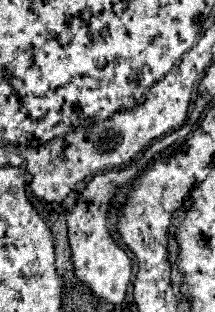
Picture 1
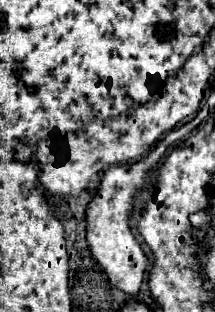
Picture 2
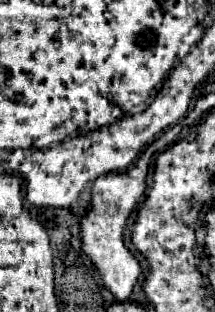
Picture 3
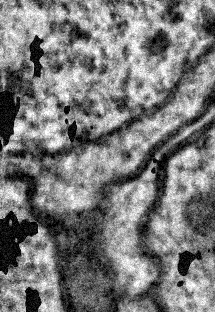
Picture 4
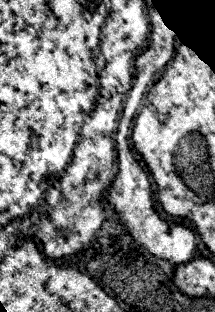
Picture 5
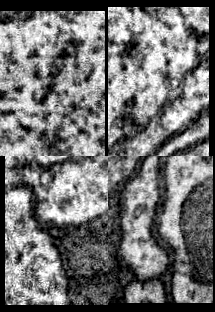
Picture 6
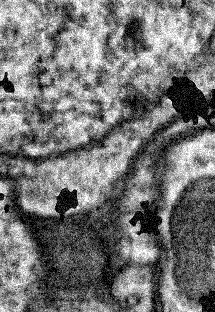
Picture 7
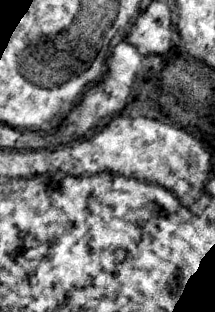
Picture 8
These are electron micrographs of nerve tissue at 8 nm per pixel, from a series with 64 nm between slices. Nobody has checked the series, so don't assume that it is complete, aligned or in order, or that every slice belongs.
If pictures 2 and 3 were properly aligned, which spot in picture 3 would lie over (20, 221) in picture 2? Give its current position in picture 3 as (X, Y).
(7, 231)

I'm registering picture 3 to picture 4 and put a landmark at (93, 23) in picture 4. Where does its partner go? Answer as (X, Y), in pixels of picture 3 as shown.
(82, 19)

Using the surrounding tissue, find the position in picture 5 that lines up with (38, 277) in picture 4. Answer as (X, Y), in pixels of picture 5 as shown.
(97, 311)

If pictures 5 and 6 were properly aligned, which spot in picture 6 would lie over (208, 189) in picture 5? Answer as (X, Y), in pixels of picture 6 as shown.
(201, 240)

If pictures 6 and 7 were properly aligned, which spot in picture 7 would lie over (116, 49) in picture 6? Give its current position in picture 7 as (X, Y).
(119, 30)

